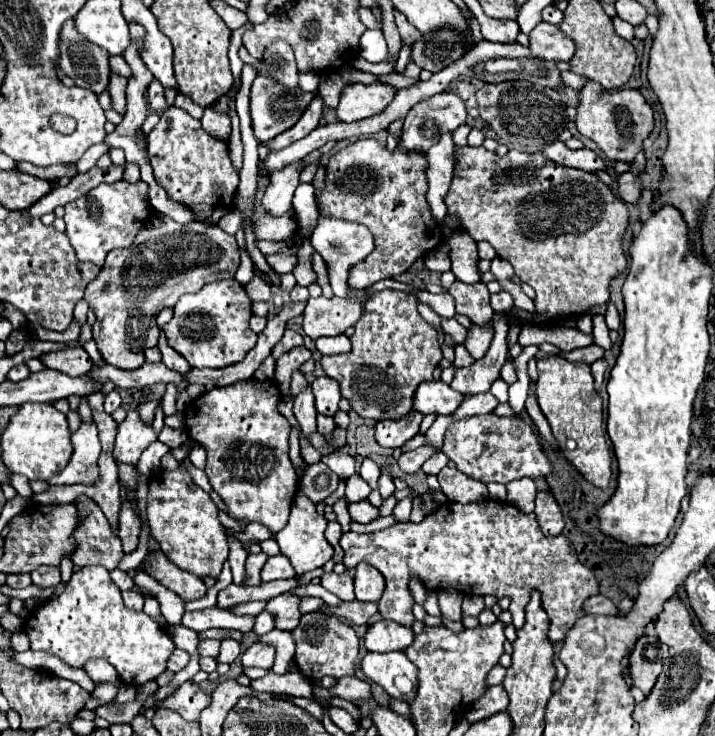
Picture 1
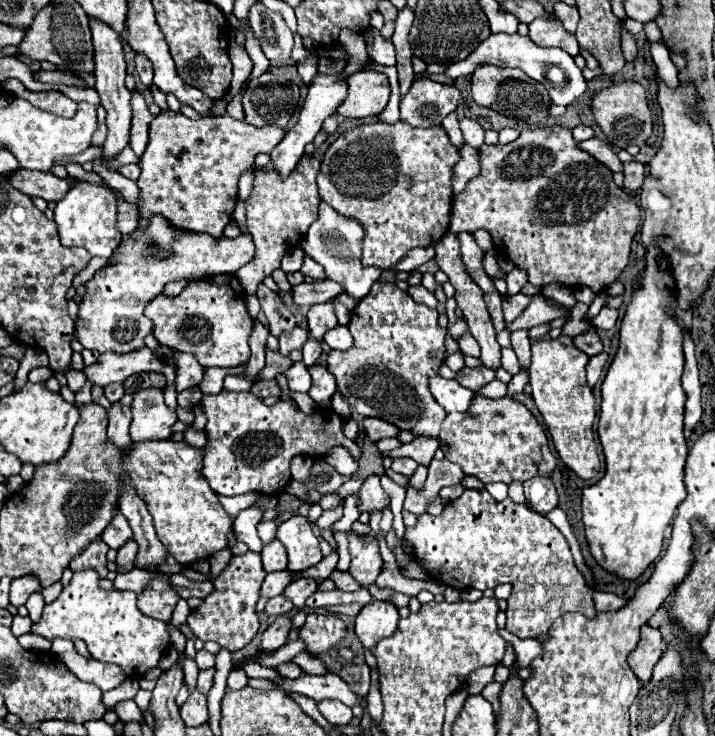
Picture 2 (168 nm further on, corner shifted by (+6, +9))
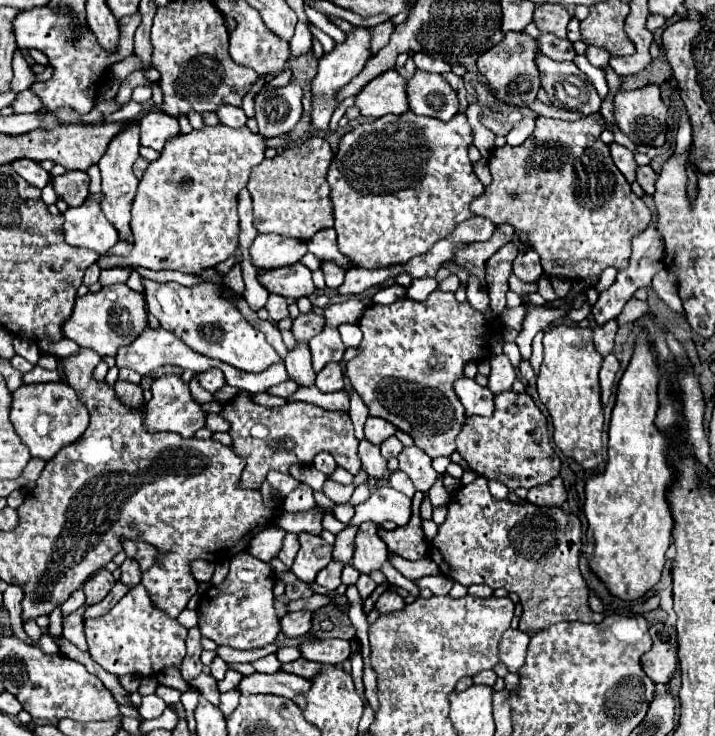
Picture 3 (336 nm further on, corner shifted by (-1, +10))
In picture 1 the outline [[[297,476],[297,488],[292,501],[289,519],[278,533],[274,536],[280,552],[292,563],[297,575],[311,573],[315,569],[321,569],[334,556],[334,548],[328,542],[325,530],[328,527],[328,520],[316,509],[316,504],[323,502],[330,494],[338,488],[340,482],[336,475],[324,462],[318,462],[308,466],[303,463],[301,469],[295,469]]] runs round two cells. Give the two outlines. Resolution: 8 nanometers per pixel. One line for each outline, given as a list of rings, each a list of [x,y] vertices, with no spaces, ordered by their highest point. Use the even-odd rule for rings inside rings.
[[[324,462],[312,464],[307,469],[306,475],[303,475],[301,485],[303,494],[310,498],[311,502],[319,504],[325,498],[338,488],[340,482],[339,476],[336,475]]]
[[[303,463],[301,469],[295,469],[297,488],[292,501],[289,519],[286,526],[274,536],[276,542],[278,542],[278,546],[280,546],[280,552],[290,560],[297,575],[311,573],[315,569],[321,569],[324,564],[333,558],[335,553],[334,548],[330,545],[325,535],[328,520],[318,514],[316,503],[311,502],[310,498],[307,498],[306,494],[303,494],[301,480],[303,475],[306,475],[308,468],[309,466]]]

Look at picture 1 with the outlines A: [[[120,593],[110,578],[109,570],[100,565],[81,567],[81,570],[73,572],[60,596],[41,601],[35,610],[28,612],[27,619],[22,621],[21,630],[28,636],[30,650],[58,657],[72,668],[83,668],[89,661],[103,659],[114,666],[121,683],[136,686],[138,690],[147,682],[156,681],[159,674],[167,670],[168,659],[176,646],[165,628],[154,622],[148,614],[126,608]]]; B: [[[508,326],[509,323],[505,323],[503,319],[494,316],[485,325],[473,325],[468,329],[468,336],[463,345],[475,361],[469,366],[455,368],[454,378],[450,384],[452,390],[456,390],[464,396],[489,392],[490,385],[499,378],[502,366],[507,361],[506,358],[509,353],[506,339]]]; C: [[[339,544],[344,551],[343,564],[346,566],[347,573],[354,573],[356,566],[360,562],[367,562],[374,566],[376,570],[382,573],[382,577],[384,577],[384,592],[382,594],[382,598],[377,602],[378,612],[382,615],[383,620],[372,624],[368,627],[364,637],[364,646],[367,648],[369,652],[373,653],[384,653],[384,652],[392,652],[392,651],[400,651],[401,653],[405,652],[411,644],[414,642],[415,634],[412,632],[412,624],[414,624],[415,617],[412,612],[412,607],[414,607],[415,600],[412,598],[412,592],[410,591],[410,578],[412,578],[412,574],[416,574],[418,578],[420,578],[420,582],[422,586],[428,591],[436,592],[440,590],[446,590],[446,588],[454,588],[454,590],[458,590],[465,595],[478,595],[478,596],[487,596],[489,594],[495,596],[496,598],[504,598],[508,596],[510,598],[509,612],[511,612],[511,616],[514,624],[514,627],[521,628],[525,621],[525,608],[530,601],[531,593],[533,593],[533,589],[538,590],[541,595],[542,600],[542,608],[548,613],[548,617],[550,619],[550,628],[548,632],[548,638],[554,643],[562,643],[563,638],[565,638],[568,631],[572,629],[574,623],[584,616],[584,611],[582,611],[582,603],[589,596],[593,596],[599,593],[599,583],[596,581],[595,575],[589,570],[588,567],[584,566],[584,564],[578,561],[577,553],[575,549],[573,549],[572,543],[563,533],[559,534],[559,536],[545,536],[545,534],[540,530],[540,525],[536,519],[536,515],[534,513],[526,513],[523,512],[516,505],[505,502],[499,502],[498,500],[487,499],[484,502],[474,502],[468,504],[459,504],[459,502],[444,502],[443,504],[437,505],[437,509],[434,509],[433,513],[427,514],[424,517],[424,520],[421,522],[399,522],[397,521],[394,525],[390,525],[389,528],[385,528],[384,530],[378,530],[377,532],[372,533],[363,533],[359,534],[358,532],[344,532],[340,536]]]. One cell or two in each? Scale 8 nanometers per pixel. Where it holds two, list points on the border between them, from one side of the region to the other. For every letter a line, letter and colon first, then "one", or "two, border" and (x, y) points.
A: one
B: two, border (496, 318), (489, 346), (485, 353), (475, 360)
C: two, border (383, 619), (398, 621), (403, 625), (411, 627)

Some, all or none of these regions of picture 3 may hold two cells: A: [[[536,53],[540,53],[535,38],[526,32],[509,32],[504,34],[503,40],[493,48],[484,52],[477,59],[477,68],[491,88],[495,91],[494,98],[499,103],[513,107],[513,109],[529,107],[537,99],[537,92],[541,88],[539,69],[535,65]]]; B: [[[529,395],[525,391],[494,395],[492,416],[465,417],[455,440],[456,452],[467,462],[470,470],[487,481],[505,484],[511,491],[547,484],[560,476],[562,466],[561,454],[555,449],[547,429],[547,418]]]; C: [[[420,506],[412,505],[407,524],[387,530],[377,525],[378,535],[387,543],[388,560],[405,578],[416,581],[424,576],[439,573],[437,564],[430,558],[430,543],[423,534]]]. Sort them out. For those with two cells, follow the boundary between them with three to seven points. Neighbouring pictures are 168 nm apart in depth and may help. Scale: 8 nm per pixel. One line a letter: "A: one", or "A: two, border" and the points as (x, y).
A: one
B: one
C: two, border (388, 553), (397, 553), (406, 559), (412, 560), (429, 557)

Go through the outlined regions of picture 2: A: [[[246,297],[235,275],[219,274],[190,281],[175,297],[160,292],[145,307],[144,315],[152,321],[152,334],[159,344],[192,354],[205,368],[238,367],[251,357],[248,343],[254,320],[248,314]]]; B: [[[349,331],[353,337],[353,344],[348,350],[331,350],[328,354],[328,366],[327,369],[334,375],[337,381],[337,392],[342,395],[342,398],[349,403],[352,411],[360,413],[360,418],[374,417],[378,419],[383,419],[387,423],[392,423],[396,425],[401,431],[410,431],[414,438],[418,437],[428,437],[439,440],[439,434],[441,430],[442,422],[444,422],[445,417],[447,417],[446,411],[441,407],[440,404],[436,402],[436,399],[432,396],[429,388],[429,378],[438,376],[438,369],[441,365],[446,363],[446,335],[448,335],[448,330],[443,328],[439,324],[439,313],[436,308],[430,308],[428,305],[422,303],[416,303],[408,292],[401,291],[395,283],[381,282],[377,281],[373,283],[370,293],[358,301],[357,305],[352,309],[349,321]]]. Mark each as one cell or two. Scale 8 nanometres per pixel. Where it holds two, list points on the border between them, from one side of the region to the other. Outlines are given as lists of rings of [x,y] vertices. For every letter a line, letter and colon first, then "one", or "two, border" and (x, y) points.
A: one
B: one

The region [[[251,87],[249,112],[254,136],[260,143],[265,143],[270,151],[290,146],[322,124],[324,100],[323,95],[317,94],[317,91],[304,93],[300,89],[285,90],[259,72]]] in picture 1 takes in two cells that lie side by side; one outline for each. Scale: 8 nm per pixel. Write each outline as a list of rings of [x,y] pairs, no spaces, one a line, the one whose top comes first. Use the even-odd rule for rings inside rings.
[[[259,72],[254,78],[251,87],[249,108],[251,125],[254,136],[260,143],[268,142],[276,138],[278,134],[292,128],[302,117],[314,95],[317,95],[317,91],[304,93],[300,89],[285,90],[283,87],[279,87],[270,77],[262,76]]]
[[[314,95],[310,105],[308,105],[298,122],[284,133],[278,134],[276,138],[265,142],[265,144],[269,147],[270,151],[280,150],[285,146],[290,146],[293,142],[305,138],[305,136],[311,134],[316,127],[322,124],[321,117],[323,110],[323,95]]]

